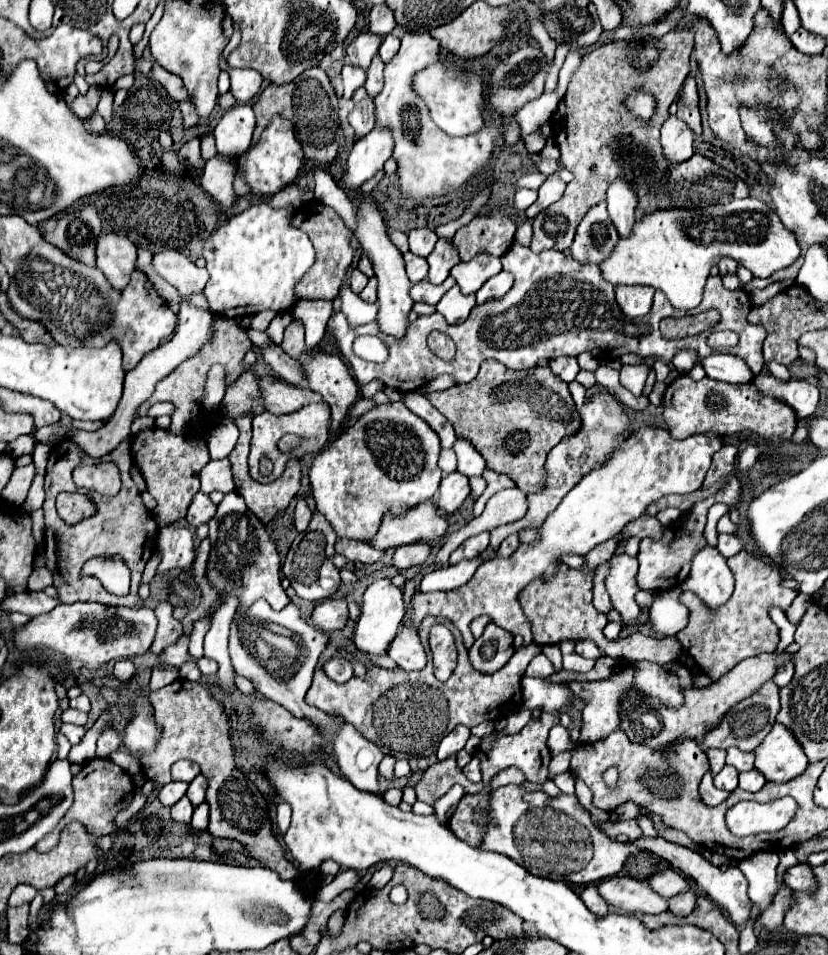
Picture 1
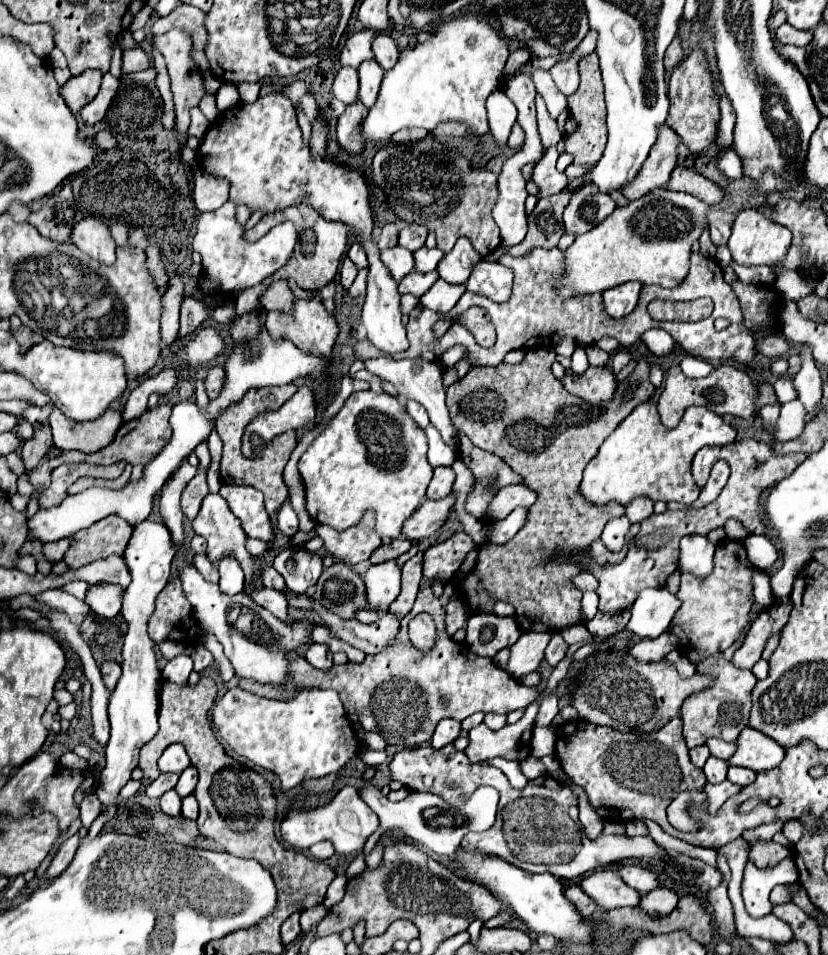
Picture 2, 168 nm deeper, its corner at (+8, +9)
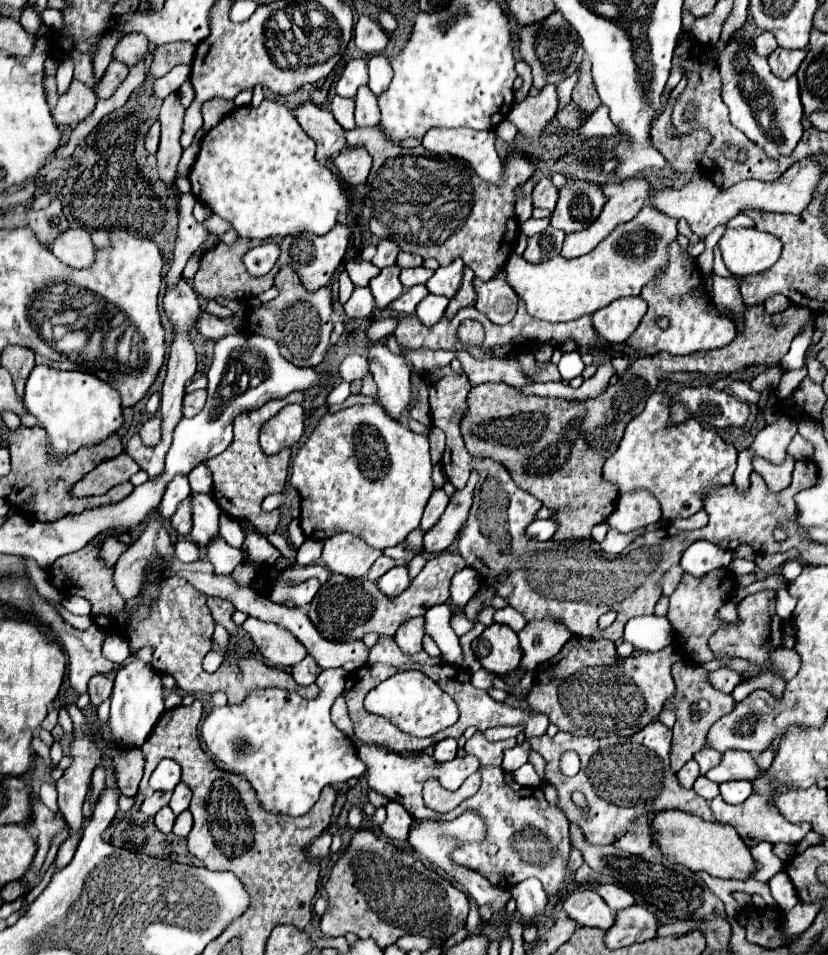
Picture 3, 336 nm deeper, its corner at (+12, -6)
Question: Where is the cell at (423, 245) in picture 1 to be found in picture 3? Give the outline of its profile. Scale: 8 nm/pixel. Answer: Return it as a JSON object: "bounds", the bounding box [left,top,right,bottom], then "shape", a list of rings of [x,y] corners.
{"bounds":[397,253,423,267],"shape":[[[399,253],[397,257],[397,265],[399,267],[419,267],[423,263],[423,259],[419,255],[413,255],[413,253]]]}

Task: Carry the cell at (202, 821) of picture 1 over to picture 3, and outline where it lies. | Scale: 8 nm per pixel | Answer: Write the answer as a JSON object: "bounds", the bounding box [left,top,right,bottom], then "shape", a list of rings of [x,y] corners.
{"bounds":[173,811,193,837],"shape":[[[183,811],[181,815],[177,815],[175,819],[175,827],[173,827],[173,833],[179,835],[179,837],[187,837],[189,831],[193,827],[193,815],[191,811]]]}

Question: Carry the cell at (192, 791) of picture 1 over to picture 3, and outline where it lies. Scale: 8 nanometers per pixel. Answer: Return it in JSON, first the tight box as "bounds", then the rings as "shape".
{"bounds":[169,783,191,815],"shape":[[[179,783],[175,787],[175,791],[173,791],[169,807],[173,809],[175,815],[179,815],[179,813],[183,813],[189,807],[189,801],[191,801],[191,789],[185,783]]]}

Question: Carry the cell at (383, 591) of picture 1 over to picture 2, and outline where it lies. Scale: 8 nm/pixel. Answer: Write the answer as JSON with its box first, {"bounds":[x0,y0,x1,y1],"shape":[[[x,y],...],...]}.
{"bounds":[363,560,401,614],"shape":[[[395,560],[375,564],[363,576],[367,610],[377,614],[387,614],[389,606],[397,600],[401,590],[401,570]]]}

